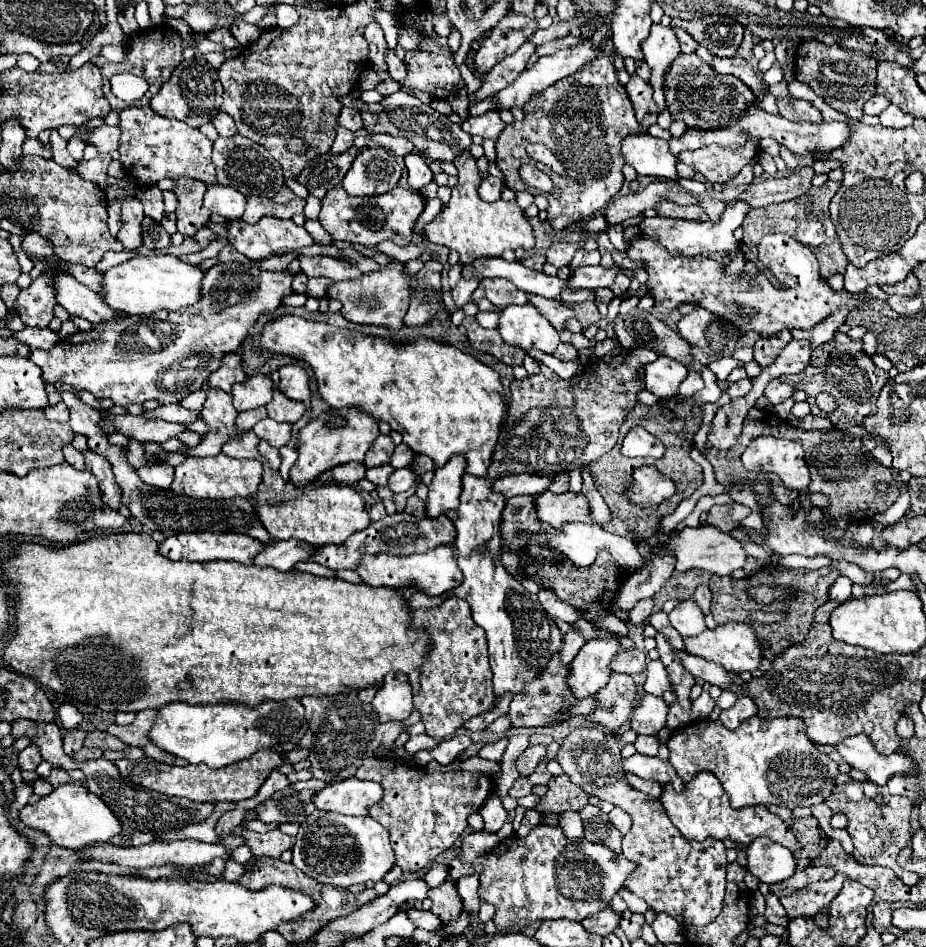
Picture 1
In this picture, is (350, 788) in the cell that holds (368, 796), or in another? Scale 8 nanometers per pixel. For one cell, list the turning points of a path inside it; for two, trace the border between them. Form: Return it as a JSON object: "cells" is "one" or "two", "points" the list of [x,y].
{"cells":"one","points":[[369,790]]}

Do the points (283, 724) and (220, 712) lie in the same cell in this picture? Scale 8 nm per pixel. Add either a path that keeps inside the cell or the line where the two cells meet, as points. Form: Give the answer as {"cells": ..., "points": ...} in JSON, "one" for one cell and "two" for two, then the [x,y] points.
{"cells":"one","points":[[258,724]]}

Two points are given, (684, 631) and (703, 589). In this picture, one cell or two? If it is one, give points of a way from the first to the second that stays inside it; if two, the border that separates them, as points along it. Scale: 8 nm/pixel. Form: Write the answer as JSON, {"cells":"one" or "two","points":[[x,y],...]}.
{"cells":"two","points":[[692,597],[697,602],[697,605],[699,605],[699,607],[701,608],[701,611],[703,611],[704,616]]}

